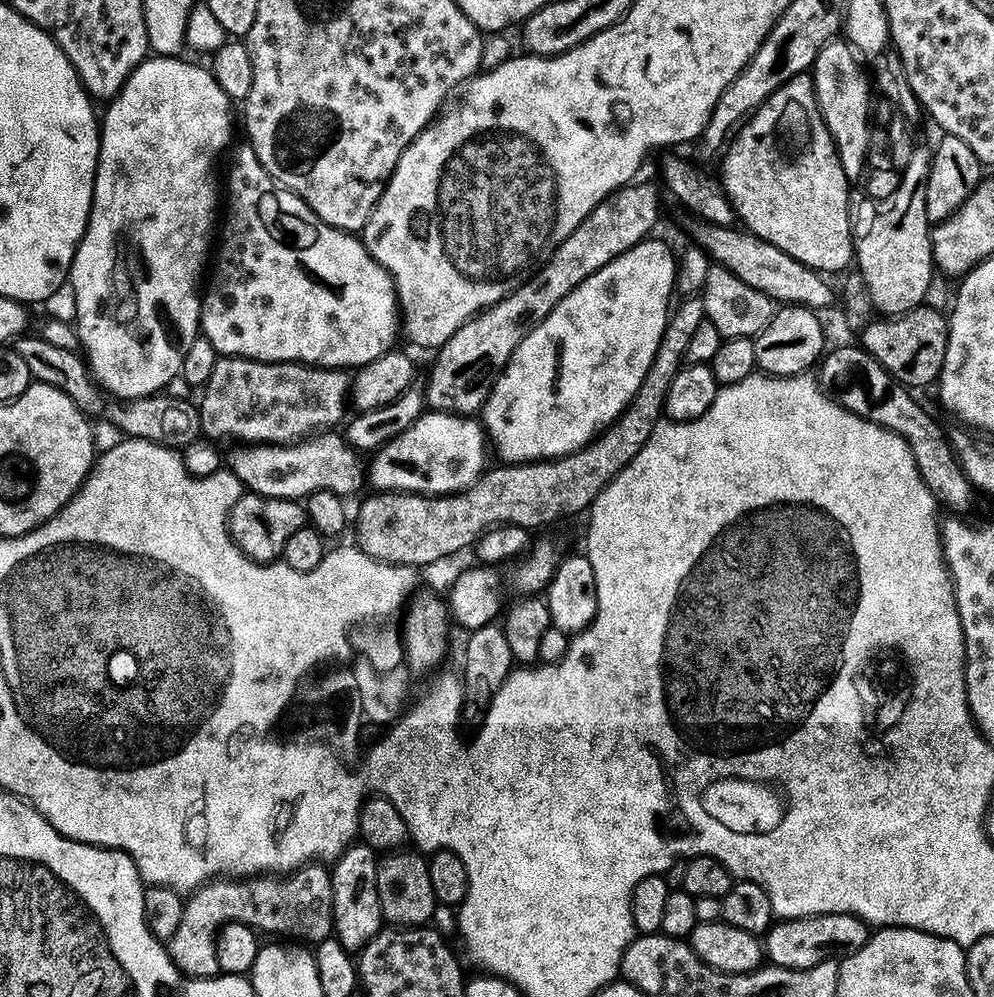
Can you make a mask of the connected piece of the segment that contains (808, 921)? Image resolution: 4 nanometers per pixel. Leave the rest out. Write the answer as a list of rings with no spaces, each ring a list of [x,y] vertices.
[[[830,914],[829,916],[807,916],[801,920],[781,920],[773,923],[766,933],[766,956],[775,967],[805,972],[825,964],[828,960],[839,961],[846,956],[852,956],[858,950],[865,948],[870,939],[869,925],[851,914]]]

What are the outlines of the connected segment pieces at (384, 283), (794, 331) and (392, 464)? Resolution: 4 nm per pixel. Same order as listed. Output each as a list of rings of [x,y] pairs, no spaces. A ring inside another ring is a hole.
[[[244,146],[236,152],[236,157],[232,160],[232,165],[228,168],[228,192],[226,188],[226,208],[228,204],[228,217],[223,217],[222,228],[224,224],[224,237],[219,237],[218,240],[218,251],[214,256],[214,267],[210,272],[210,279],[206,284],[206,291],[202,296],[202,303],[200,306],[200,331],[202,333],[203,339],[209,340],[214,346],[214,350],[221,357],[224,358],[239,358],[242,360],[261,360],[263,364],[307,364],[309,366],[315,366],[317,368],[331,368],[333,370],[359,370],[366,367],[370,362],[374,362],[378,358],[382,358],[387,352],[393,351],[397,347],[396,336],[398,340],[398,333],[402,328],[402,317],[400,315],[400,305],[396,299],[396,283],[392,281],[392,276],[389,274],[385,268],[383,268],[376,260],[373,258],[368,251],[364,248],[363,239],[357,238],[351,232],[339,232],[337,228],[332,228],[329,224],[323,224],[318,217],[313,214],[307,203],[304,200],[298,198],[292,192],[288,191],[286,188],[281,188],[268,171],[262,166],[262,162],[258,162],[256,157],[256,151],[251,146]]]
[[[781,307],[768,327],[755,337],[757,369],[763,375],[773,378],[791,378],[811,373],[826,352],[826,328],[820,325],[819,318],[821,317],[811,308]]]
[[[427,411],[414,426],[381,448],[368,466],[368,484],[377,493],[406,492],[421,496],[450,496],[464,492],[484,475],[488,439],[484,426],[474,418]]]

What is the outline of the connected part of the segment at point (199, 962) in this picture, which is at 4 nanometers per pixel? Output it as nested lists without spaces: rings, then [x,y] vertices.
[[[313,862],[291,874],[217,878],[197,888],[187,897],[179,930],[166,944],[176,969],[189,978],[221,975],[216,939],[228,924],[245,924],[257,933],[273,932],[276,938],[291,938],[308,946],[318,946],[324,940],[333,939],[335,908],[331,871],[323,863]]]

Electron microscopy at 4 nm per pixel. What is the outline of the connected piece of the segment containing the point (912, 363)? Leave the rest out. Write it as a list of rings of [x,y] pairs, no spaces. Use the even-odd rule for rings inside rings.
[[[931,306],[915,308],[905,316],[876,318],[862,333],[862,347],[899,384],[909,390],[917,390],[939,381],[946,362],[949,323],[949,317],[941,309]]]

